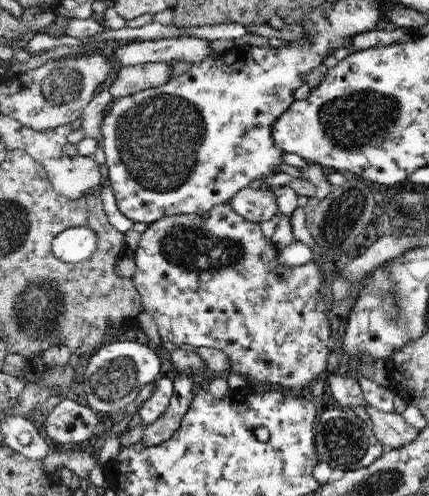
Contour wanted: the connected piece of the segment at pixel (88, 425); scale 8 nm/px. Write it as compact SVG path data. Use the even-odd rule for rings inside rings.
M64 399L53 408L52 412L46 413L46 420L42 425L53 447L71 445L83 446L90 444L92 438L101 435L98 422L100 422L100 414L93 411L88 405L81 405L73 399Z

